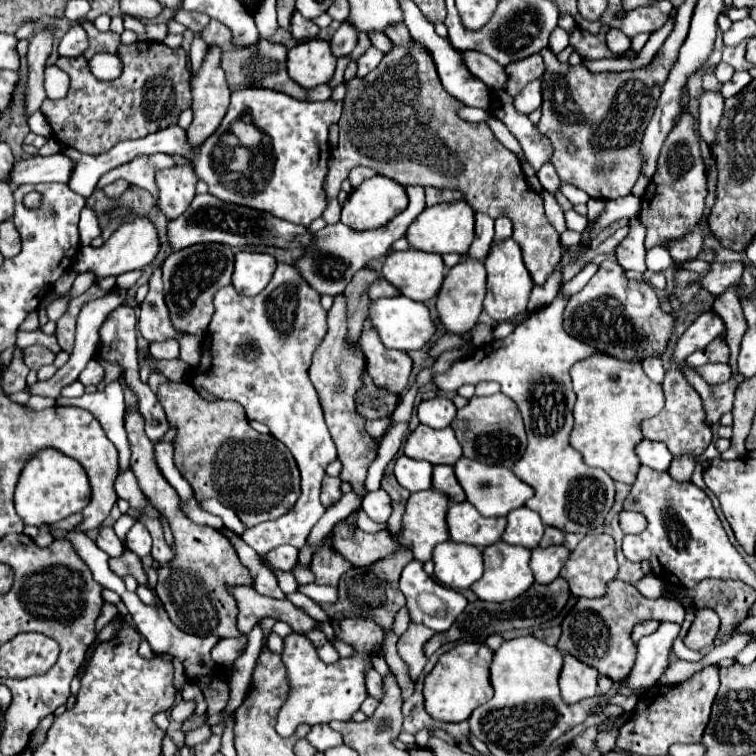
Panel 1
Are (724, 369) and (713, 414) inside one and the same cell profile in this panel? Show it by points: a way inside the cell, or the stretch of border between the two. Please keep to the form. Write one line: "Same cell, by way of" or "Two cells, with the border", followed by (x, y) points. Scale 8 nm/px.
Two cells, with the border (697, 369), (702, 378), (711, 385), (727, 383), (731, 375)

